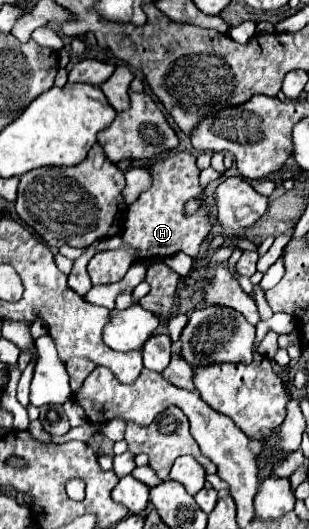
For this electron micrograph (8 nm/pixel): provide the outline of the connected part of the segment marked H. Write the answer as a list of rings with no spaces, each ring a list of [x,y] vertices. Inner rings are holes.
[[[177,152],[173,156],[161,158],[157,162],[147,164],[145,168],[151,174],[151,186],[141,192],[141,196],[127,210],[127,244],[117,250],[107,250],[105,254],[97,254],[91,258],[87,270],[91,276],[91,284],[113,284],[119,282],[129,266],[137,260],[147,258],[167,258],[177,252],[185,252],[195,258],[199,254],[199,246],[211,232],[209,210],[205,208],[205,190],[199,184],[199,168],[195,164],[197,158],[189,152]],[[197,198],[201,204],[195,214],[185,216],[185,204]]]

